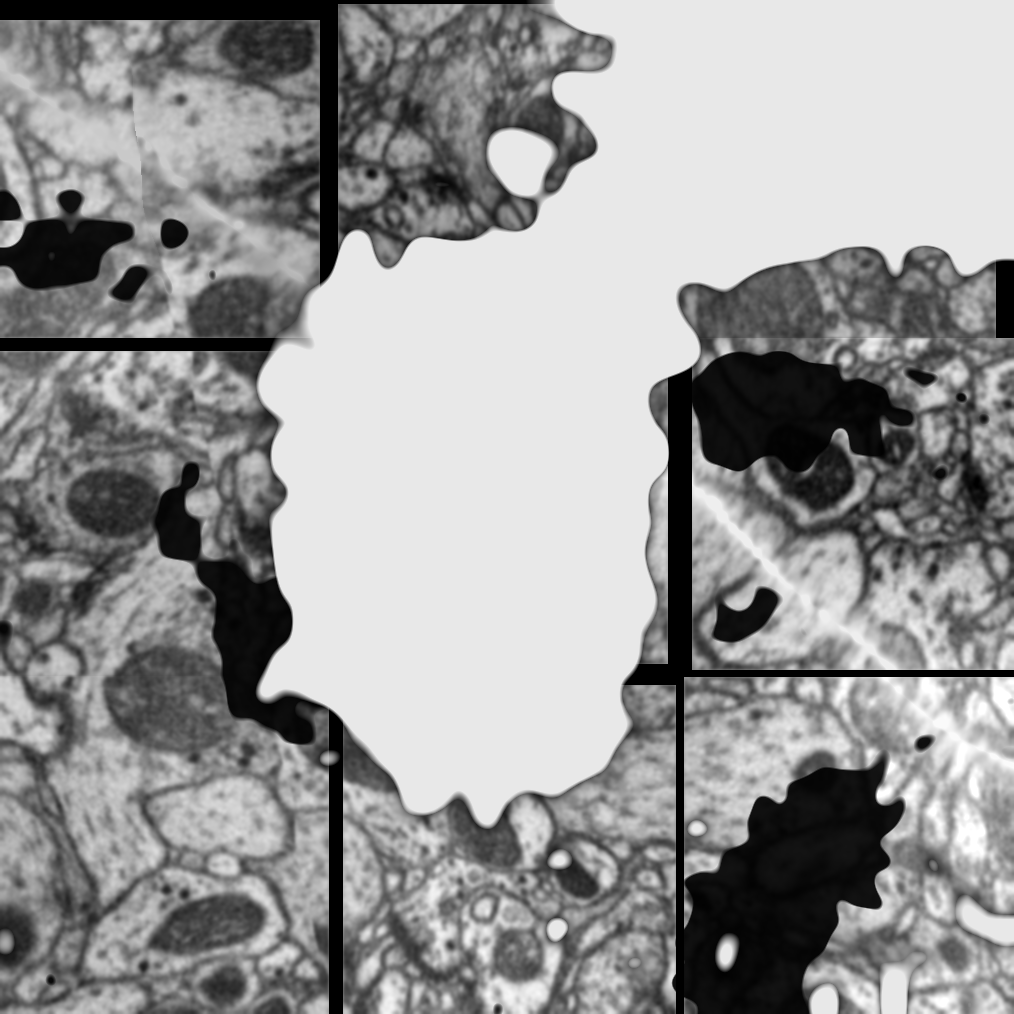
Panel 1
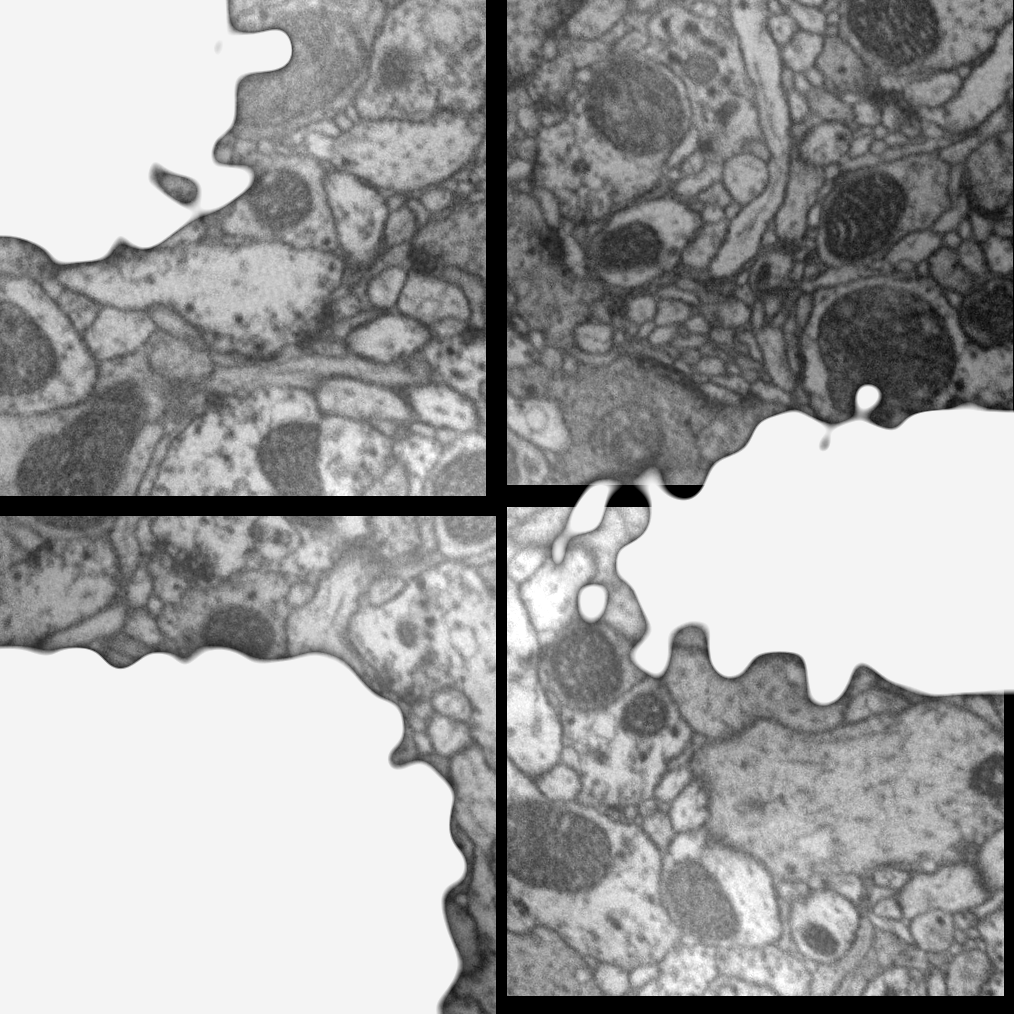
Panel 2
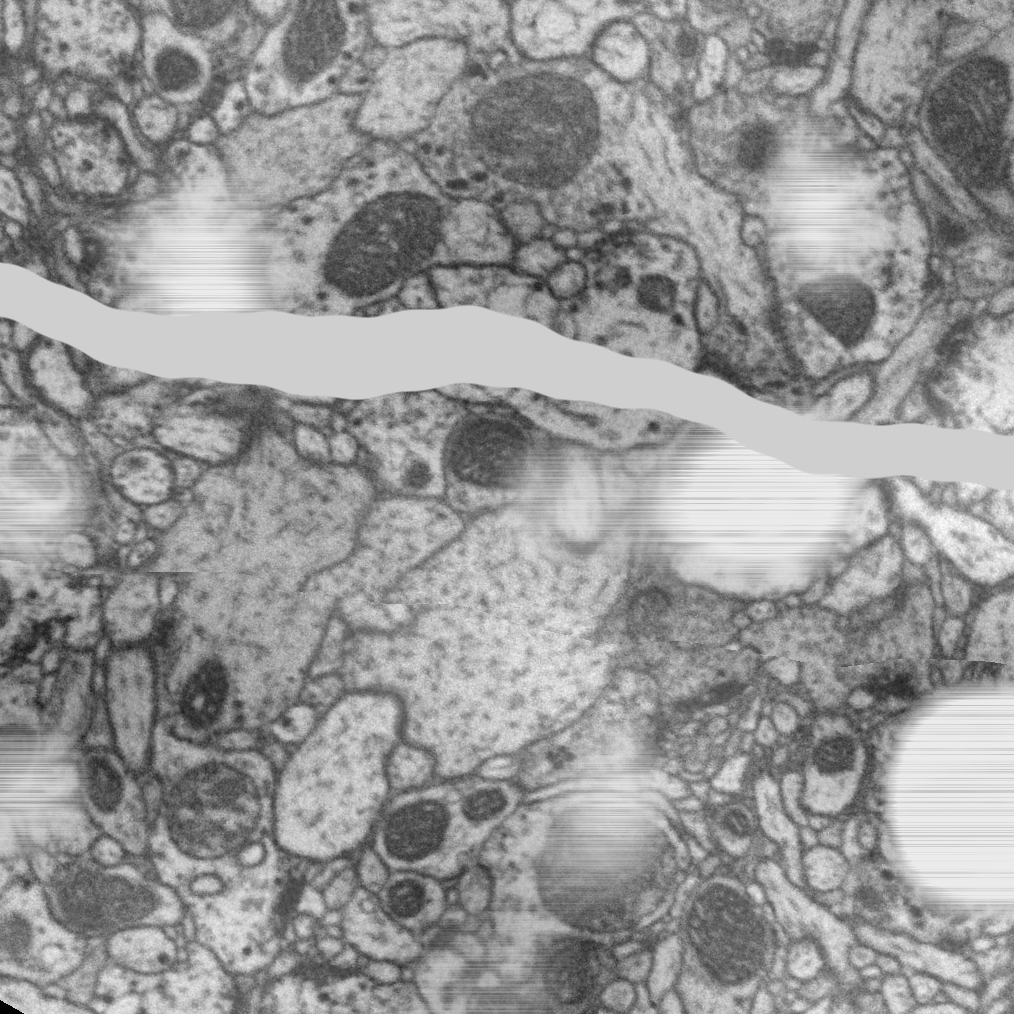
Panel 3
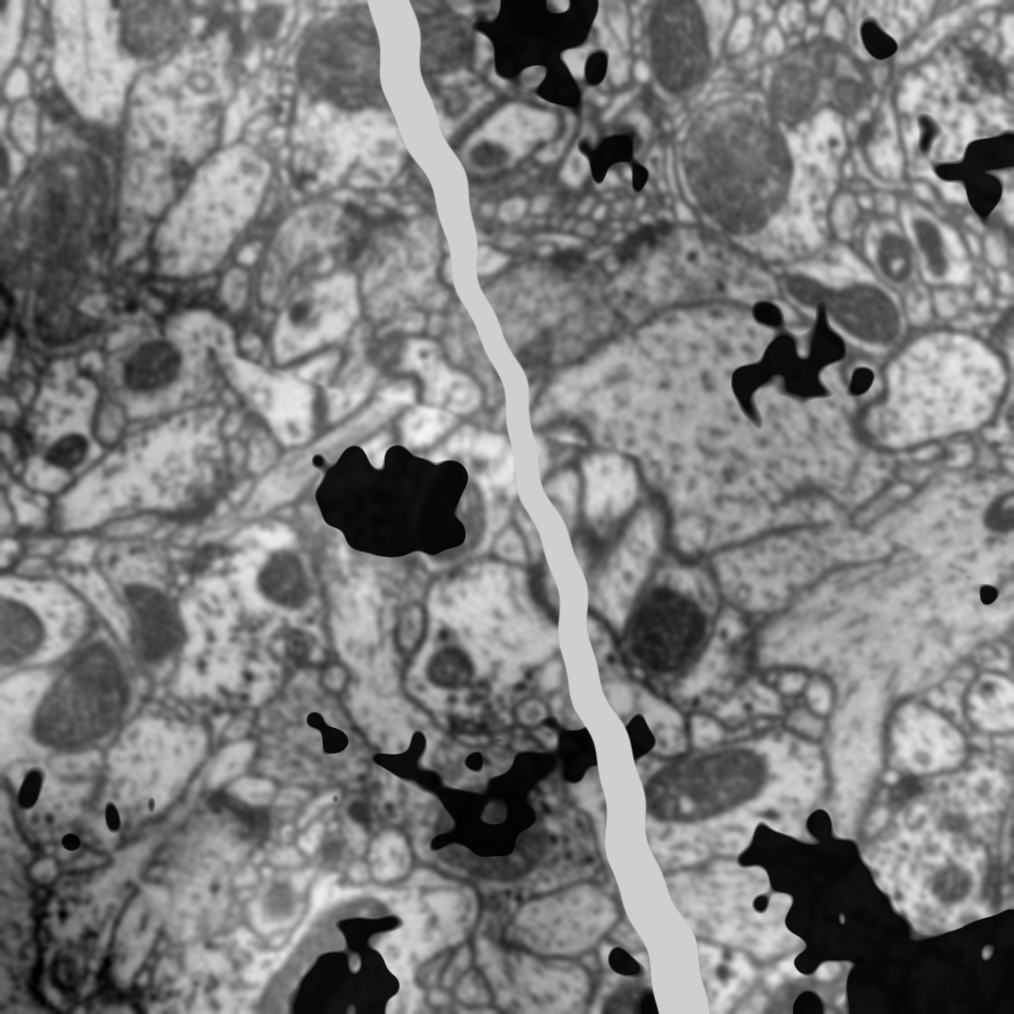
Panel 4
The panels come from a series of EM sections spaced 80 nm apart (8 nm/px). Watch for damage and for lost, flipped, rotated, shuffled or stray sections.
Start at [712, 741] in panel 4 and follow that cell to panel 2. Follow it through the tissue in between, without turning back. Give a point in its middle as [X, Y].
[562, 784]

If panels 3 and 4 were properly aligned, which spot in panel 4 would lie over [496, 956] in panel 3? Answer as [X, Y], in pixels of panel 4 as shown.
[841, 141]

